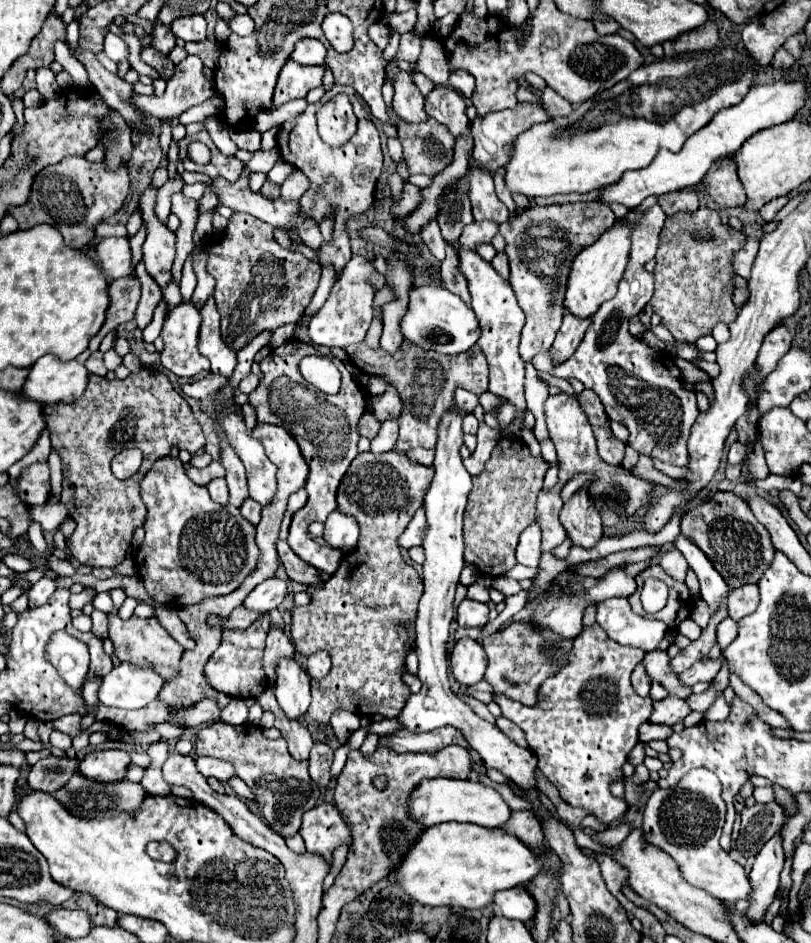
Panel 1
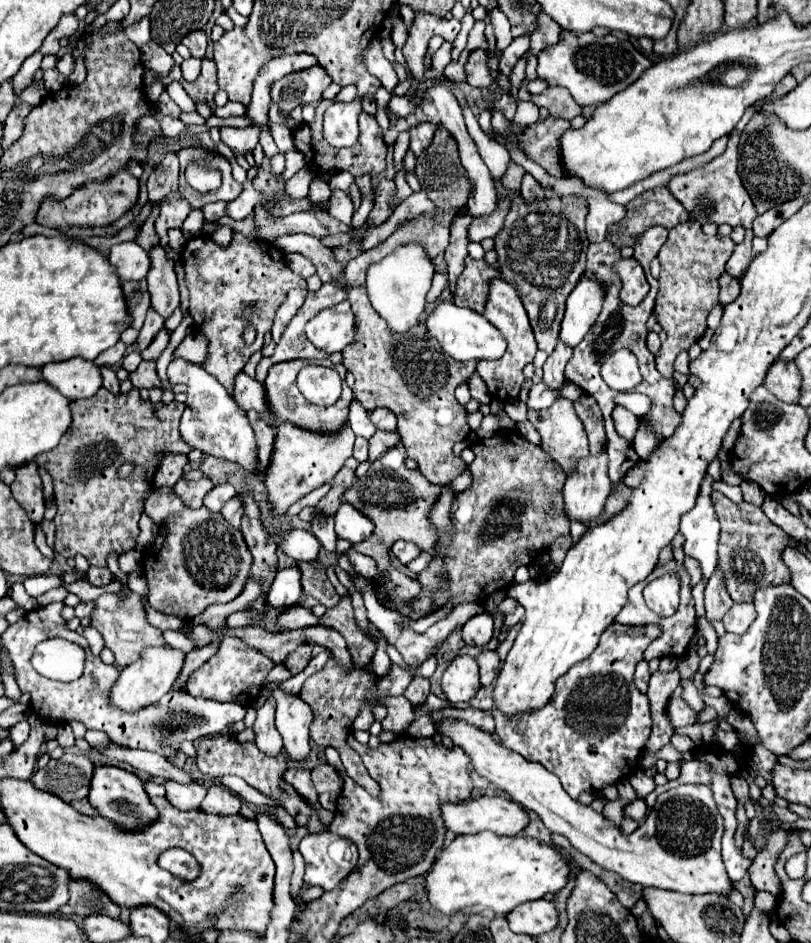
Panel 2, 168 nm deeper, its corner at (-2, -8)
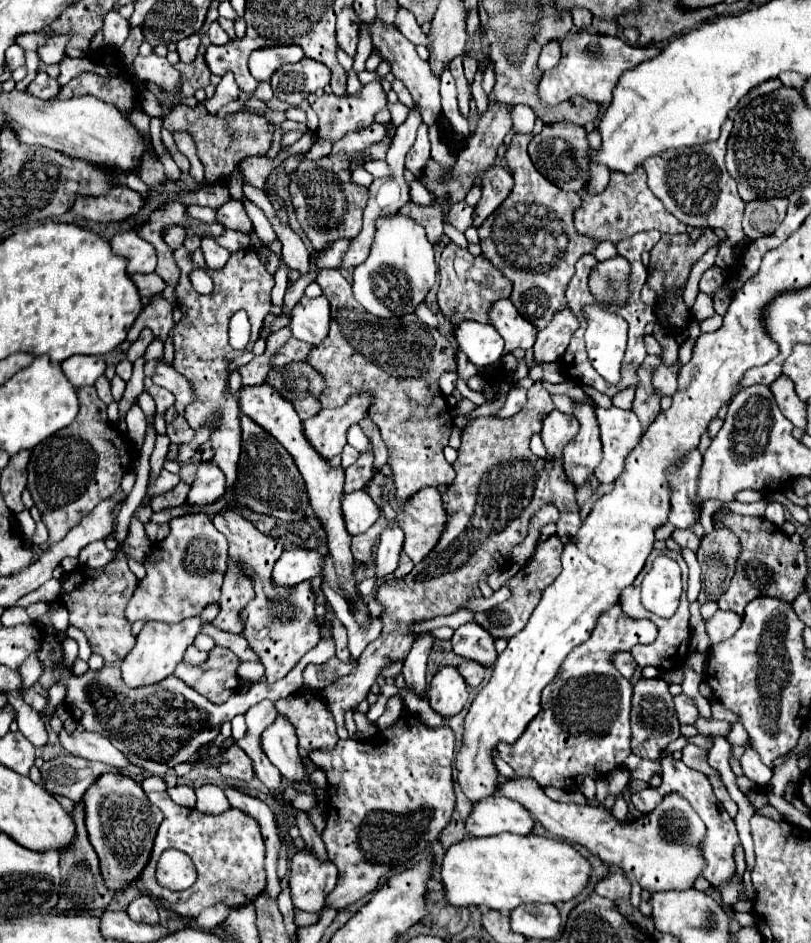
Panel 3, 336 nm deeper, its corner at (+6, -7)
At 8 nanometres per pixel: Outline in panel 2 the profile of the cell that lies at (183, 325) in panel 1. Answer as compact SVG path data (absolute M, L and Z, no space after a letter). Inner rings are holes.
M173 358L167 376L171 384L187 384L187 408L181 418L181 436L187 444L201 450L203 454L213 454L231 462L241 464L249 474L259 472L259 458L257 458L257 444L253 428L247 420L247 412L239 408L235 398L219 384L219 380L211 378L203 366L191 364L183 358Z

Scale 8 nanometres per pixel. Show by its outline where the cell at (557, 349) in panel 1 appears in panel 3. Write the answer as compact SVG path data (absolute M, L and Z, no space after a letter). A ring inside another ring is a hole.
M539 381L527 391L527 397L525 407L515 417L477 417L463 429L461 447L457 449L459 457L453 463L457 477L449 485L447 493L443 493L447 527L437 547L417 563L407 577L387 579L377 587L375 597L385 605L385 613L381 615L383 631L379 639L365 647L355 669L347 677L337 679L321 691L327 707L331 707L337 727L345 725L343 715L349 709L355 709L363 699L367 699L379 671L409 653L413 645L413 633L409 633L411 623L455 613L467 599L481 595L477 587L481 573L489 575L509 565L511 549L525 539L529 517L537 509L545 503L557 505L563 515L557 537L563 545L577 535L581 527L579 505L575 501L575 485L565 477L563 459L541 459L529 449L529 439L541 431L543 419L555 405L549 391Z

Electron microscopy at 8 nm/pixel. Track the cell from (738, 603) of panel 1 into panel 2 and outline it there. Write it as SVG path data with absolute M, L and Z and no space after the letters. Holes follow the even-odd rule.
M733 604L731 610L723 616L723 624L727 632L733 634L745 634L747 628L751 626L751 622L755 620L757 612L753 604Z

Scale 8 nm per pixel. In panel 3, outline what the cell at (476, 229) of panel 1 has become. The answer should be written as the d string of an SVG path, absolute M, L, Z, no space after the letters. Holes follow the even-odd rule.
M493 165L483 173L481 189L483 195L475 207L475 227L479 227L511 193L513 187L513 175L503 165Z

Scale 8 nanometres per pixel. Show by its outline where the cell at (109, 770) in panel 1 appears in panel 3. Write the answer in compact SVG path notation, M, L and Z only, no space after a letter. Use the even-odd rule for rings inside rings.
M105 773L101 775L83 795L85 801L85 823L89 831L89 841L99 857L101 875L109 891L125 891L135 879L139 879L147 859L151 857L151 847L163 813L149 803L145 791L131 777Z

